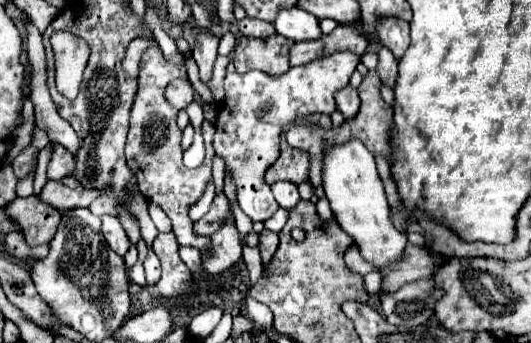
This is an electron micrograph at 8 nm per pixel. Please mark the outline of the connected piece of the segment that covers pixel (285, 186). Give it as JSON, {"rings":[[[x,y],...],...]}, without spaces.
{"rings":[[[275,182],[275,184],[271,186],[271,190],[273,190],[273,196],[277,198],[277,204],[279,204],[281,208],[291,210],[291,208],[301,200],[295,182]]]}

